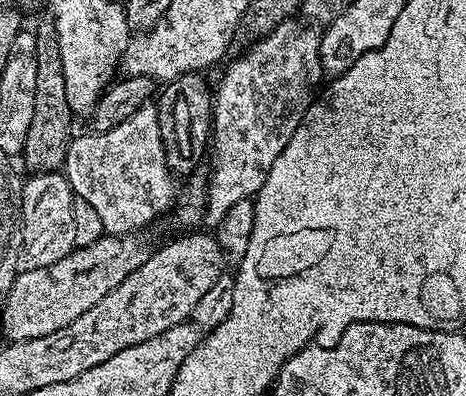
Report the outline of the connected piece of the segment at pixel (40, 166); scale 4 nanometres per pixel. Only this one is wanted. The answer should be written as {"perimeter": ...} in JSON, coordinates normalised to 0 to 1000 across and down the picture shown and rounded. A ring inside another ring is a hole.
{"perimeter":[[[99,51],[71,68],[77,91],[77,255],[69,280],[69,316],[60,354],[52,354],[45,407],[56,407],[64,439],[114,439],[142,414],[150,371],[155,290],[146,273],[146,240],[137,232],[137,162],[129,154],[129,101],[114,53]]]}

